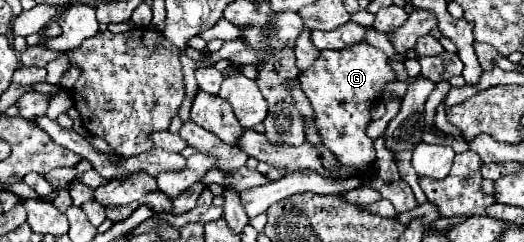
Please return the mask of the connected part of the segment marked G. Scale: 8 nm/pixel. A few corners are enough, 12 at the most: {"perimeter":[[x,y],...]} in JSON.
{"perimeter":[[369,43],[321,51],[301,75],[323,145],[373,165],[369,109],[395,81]]}

